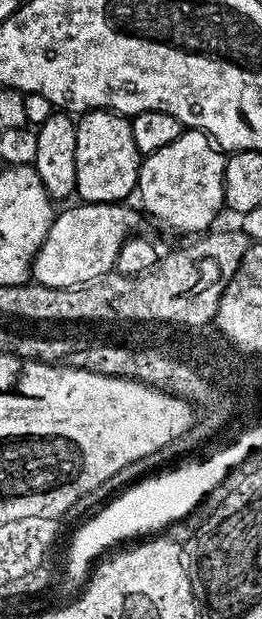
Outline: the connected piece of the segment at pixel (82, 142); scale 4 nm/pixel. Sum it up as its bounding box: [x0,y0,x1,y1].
[75,110,141,202]

